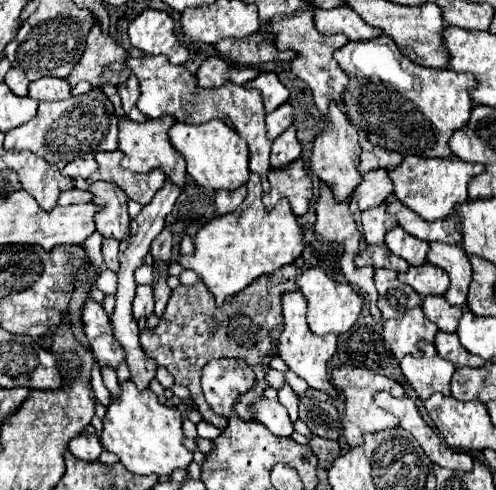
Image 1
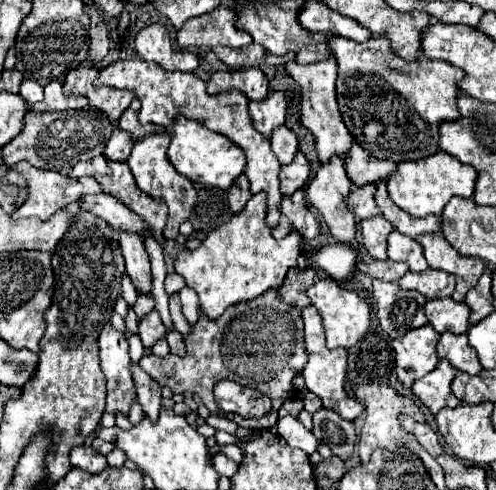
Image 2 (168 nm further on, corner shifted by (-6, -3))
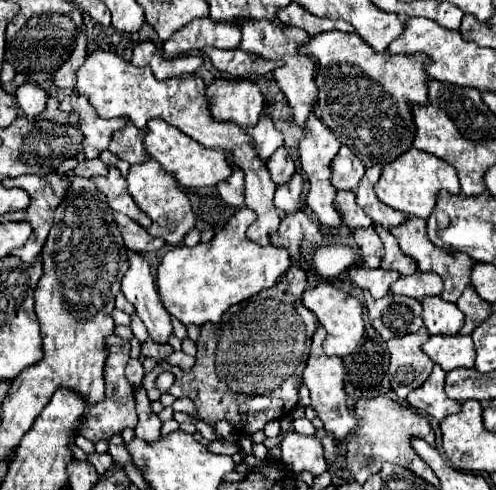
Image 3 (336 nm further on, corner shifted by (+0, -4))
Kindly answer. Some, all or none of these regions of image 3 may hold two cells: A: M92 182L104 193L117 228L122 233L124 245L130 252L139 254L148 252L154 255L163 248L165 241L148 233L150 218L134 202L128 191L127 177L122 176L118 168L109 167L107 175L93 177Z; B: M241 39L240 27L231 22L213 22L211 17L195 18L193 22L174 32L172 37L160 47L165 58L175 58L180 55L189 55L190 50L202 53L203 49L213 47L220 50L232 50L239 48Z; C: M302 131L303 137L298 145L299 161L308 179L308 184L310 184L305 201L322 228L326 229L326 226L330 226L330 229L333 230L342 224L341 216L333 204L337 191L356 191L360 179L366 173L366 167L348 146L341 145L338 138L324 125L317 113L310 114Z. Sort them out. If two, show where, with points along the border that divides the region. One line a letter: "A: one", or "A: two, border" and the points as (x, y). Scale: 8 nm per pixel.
A: two, border (112, 211), (126, 214), (146, 229)
B: one
C: two, border (341, 145), (329, 164), (329, 182), (337, 190)

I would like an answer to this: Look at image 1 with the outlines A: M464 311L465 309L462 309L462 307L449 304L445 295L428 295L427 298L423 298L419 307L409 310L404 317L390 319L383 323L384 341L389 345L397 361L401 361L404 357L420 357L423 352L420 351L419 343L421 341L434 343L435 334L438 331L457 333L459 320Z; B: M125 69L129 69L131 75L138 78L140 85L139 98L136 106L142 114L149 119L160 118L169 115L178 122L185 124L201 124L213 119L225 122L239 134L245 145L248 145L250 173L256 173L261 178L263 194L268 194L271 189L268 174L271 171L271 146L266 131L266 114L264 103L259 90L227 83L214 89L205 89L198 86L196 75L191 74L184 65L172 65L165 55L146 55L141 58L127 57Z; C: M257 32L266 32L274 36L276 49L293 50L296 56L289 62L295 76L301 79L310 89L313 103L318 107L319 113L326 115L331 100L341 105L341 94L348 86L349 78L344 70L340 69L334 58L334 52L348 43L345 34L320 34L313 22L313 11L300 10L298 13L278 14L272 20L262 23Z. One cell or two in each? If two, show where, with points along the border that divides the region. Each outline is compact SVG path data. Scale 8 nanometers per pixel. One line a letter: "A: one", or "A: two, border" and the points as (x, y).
A: two, border (420, 305), (425, 317), (439, 330)
B: one
C: one

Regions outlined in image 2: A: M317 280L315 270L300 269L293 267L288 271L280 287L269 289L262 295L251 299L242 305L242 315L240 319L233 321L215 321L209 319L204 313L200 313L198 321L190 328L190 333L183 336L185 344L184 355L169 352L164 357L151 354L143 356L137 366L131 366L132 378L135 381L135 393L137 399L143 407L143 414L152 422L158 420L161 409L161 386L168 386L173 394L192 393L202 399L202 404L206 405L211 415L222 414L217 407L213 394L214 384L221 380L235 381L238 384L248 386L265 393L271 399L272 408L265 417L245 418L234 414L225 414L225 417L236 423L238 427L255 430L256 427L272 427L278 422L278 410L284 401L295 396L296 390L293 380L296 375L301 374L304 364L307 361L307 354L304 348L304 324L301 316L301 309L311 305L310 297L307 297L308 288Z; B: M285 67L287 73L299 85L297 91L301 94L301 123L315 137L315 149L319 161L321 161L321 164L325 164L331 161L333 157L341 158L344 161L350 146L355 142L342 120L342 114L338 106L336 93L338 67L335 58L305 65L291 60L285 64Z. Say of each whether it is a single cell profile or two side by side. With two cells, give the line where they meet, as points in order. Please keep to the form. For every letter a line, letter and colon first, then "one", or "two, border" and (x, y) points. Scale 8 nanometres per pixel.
A: two, border (138, 364), (149, 374), (160, 386)
B: one

